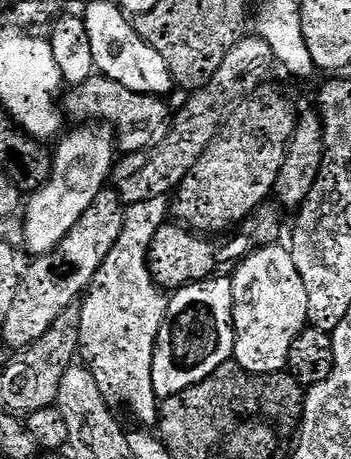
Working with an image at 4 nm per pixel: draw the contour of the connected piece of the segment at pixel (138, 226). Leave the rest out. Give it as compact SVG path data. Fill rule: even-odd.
M166 197L147 198L147 202L135 202L125 209L125 221L123 222L123 234L119 234L119 242L107 254L103 266L95 274L92 284L89 285L81 305L81 347L82 357L86 356L89 372L95 378L103 398L111 406L122 404L129 408L131 415L137 419L141 426L153 426L159 420L159 397L155 394L155 382L153 381L153 359L157 349L159 330L165 321L165 315L169 309L169 296L166 289L160 288L153 275L149 272L147 262L147 250L151 246L151 238L170 219L171 204Z

